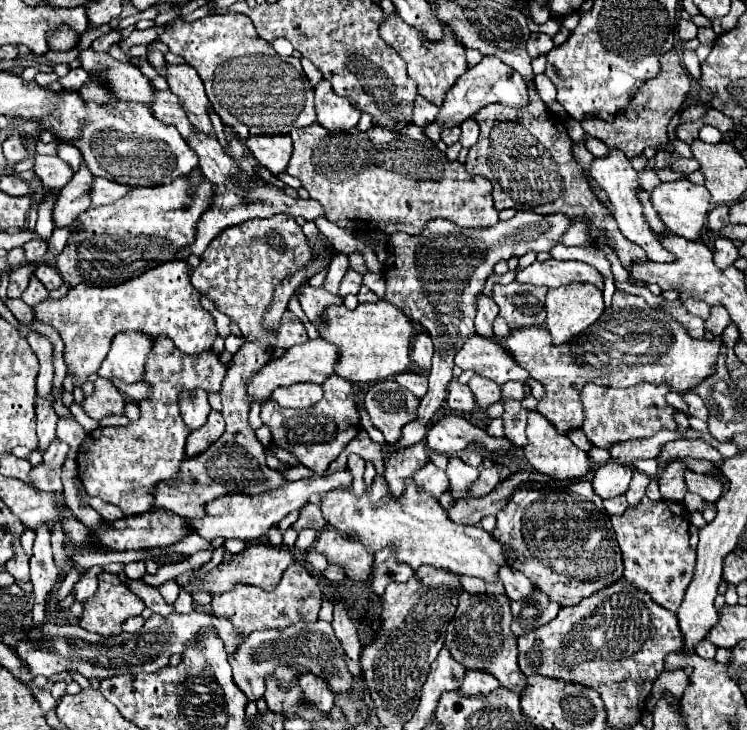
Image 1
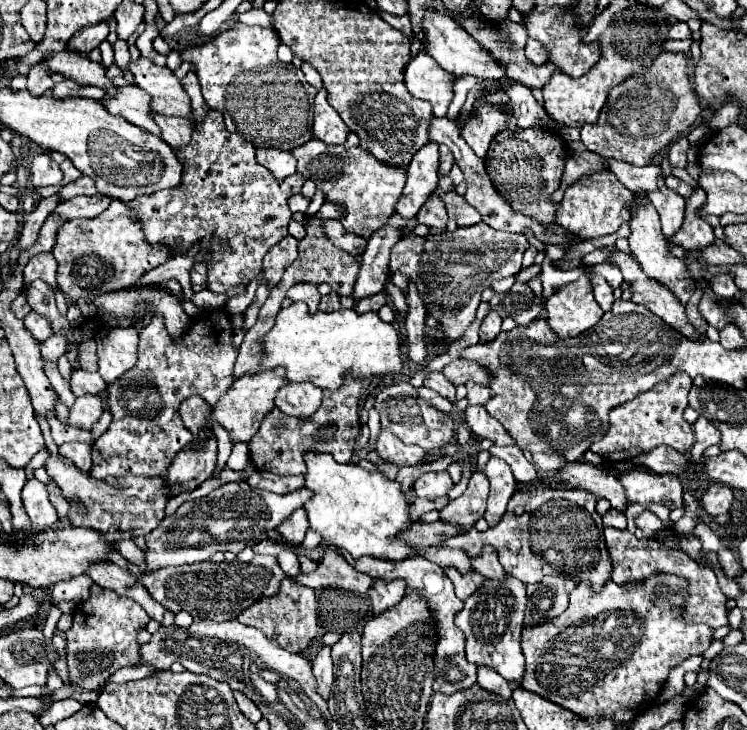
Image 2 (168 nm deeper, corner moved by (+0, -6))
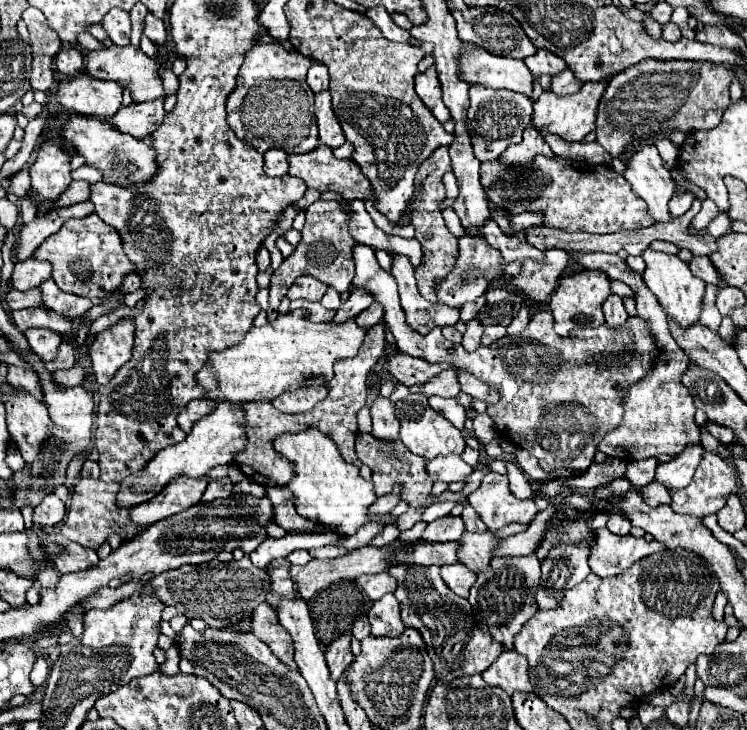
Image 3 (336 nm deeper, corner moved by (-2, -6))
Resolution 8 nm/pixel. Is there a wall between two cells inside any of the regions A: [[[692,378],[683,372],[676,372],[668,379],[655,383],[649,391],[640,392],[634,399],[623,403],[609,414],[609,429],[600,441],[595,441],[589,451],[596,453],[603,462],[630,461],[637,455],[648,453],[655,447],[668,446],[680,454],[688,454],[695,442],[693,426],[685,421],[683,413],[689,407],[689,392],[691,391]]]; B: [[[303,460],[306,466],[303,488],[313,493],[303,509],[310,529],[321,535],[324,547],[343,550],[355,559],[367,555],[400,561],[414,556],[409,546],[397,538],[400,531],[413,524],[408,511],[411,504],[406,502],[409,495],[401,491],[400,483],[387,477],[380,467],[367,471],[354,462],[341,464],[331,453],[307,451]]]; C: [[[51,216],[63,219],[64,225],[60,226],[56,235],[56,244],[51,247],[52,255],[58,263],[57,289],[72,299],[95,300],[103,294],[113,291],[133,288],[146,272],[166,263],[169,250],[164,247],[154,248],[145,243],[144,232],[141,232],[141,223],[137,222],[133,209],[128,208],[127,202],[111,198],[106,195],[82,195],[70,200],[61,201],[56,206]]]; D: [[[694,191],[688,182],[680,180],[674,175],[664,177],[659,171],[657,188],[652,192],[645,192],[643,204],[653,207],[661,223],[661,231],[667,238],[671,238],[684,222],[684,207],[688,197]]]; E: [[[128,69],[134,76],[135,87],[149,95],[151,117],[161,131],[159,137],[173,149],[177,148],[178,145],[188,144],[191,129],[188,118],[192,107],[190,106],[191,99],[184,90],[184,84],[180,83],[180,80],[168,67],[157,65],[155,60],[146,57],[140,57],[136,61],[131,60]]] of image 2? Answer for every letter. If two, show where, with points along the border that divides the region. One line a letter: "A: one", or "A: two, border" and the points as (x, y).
A: one
B: one
C: two, border (112, 198), (100, 214), (91, 218), (72, 218), (65, 222)
D: two, border (665, 177), (664, 183), (684, 200)
E: two, border (151, 112), (184, 116), (187, 119)

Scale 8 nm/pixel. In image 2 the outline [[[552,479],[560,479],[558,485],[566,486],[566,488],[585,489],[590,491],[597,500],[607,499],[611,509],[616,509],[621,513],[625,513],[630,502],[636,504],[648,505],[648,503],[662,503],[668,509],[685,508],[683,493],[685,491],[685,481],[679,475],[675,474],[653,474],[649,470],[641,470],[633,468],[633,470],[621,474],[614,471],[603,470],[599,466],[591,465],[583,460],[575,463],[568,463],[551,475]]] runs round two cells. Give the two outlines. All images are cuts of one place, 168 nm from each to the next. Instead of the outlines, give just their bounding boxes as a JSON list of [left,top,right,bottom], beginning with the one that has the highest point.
[[551,460,630,513],[617,468,685,509]]

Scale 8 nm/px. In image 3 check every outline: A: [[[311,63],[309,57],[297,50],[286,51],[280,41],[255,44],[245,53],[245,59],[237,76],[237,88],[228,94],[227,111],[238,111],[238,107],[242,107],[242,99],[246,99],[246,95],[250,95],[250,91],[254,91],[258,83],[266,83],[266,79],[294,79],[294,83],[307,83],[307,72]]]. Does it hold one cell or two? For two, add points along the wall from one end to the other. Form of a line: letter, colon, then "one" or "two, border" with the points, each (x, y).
A: one

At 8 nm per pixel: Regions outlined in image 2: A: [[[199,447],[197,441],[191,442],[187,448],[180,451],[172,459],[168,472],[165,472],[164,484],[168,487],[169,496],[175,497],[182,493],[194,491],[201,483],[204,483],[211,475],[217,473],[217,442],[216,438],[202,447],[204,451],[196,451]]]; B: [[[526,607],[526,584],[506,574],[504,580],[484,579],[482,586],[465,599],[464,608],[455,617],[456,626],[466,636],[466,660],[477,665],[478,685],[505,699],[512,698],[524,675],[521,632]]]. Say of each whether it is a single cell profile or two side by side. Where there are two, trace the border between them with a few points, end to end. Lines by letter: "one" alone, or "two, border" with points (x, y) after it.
A: one
B: two, border (477, 666), (483, 664), (491, 666), (505, 678), (520, 682)

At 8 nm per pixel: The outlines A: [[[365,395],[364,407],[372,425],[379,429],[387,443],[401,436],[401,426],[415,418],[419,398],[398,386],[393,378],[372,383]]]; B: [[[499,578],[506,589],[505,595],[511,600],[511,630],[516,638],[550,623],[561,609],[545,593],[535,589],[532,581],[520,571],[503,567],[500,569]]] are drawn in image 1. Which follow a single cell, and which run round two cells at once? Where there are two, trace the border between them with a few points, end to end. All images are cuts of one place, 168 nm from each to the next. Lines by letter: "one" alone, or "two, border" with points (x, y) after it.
A: one
B: two, border (535, 589), (533, 594), (526, 599), (511, 602)

